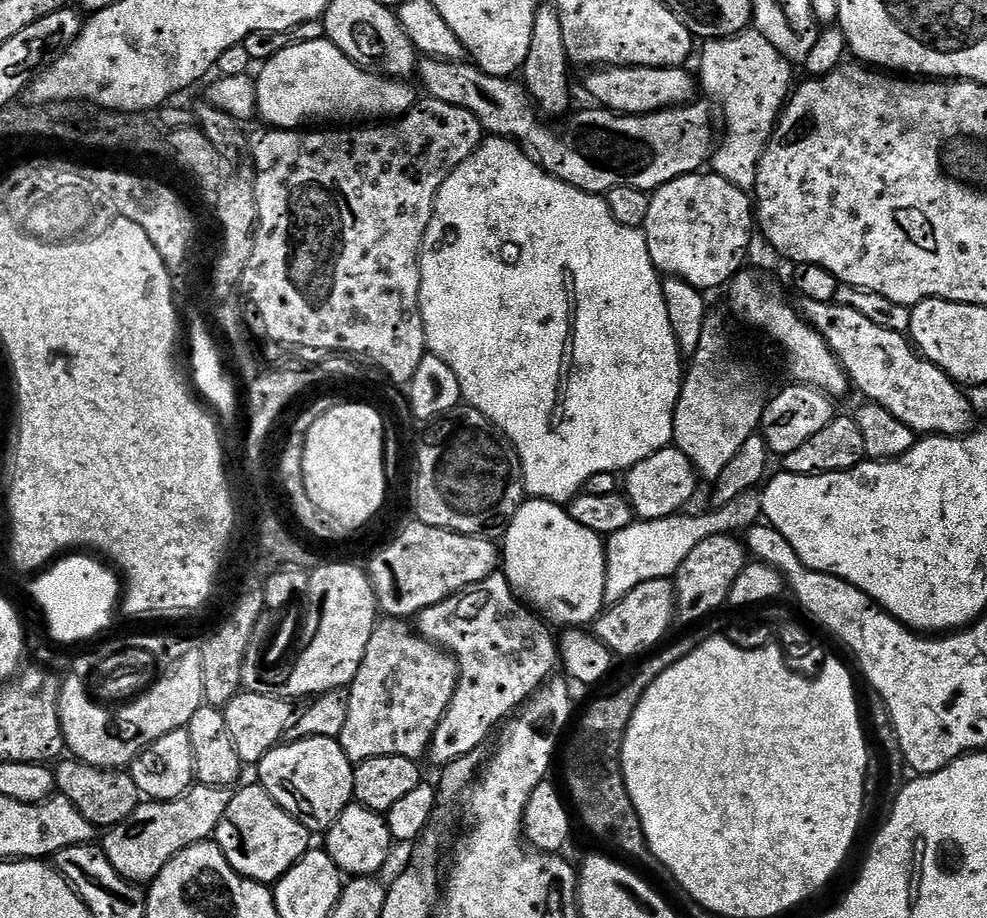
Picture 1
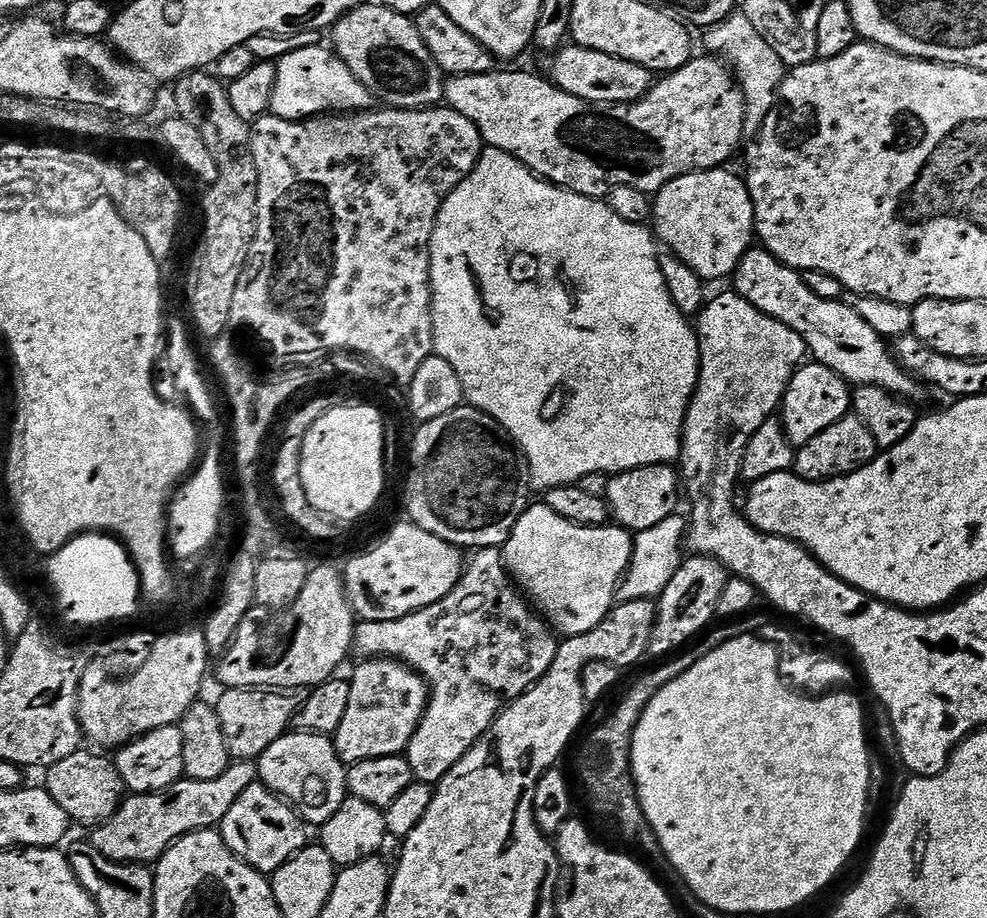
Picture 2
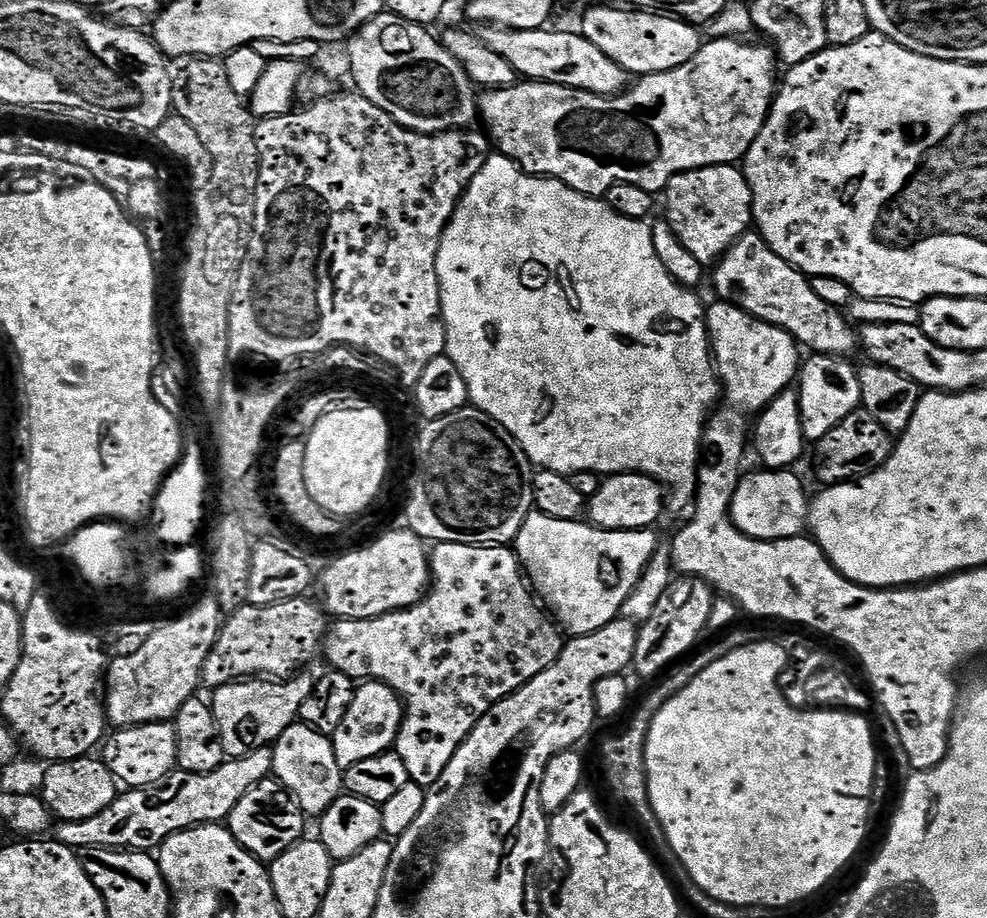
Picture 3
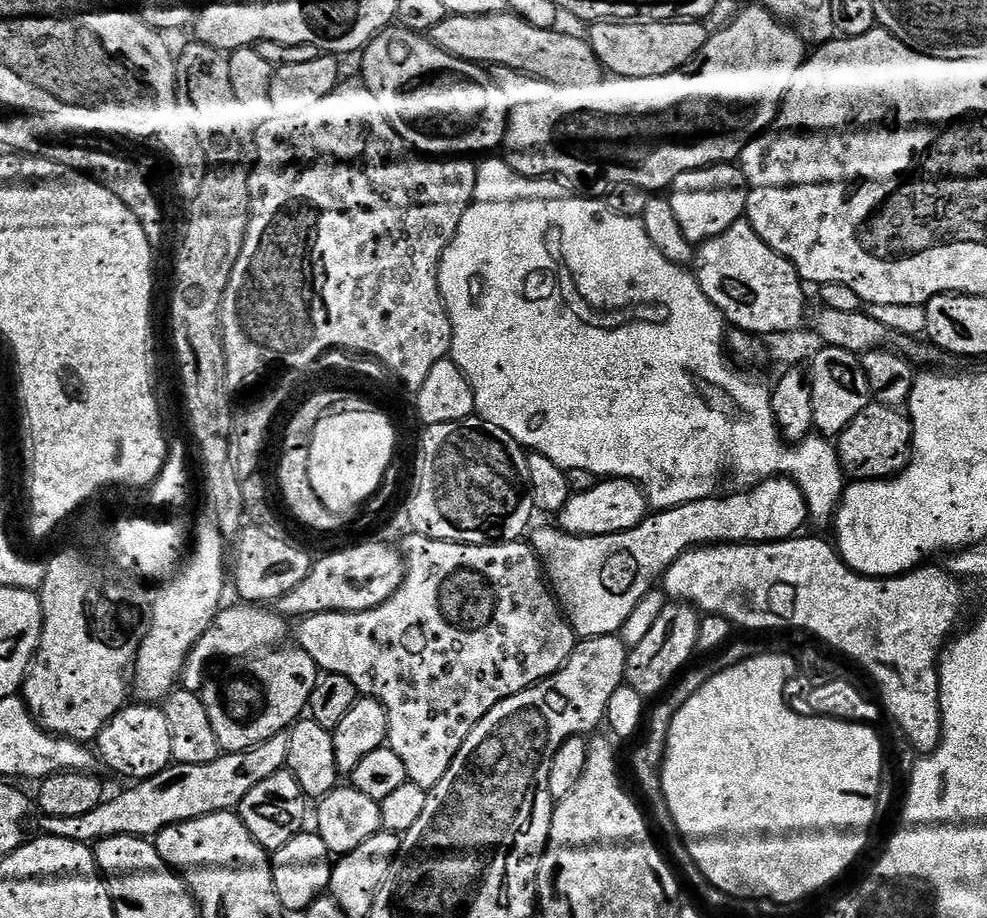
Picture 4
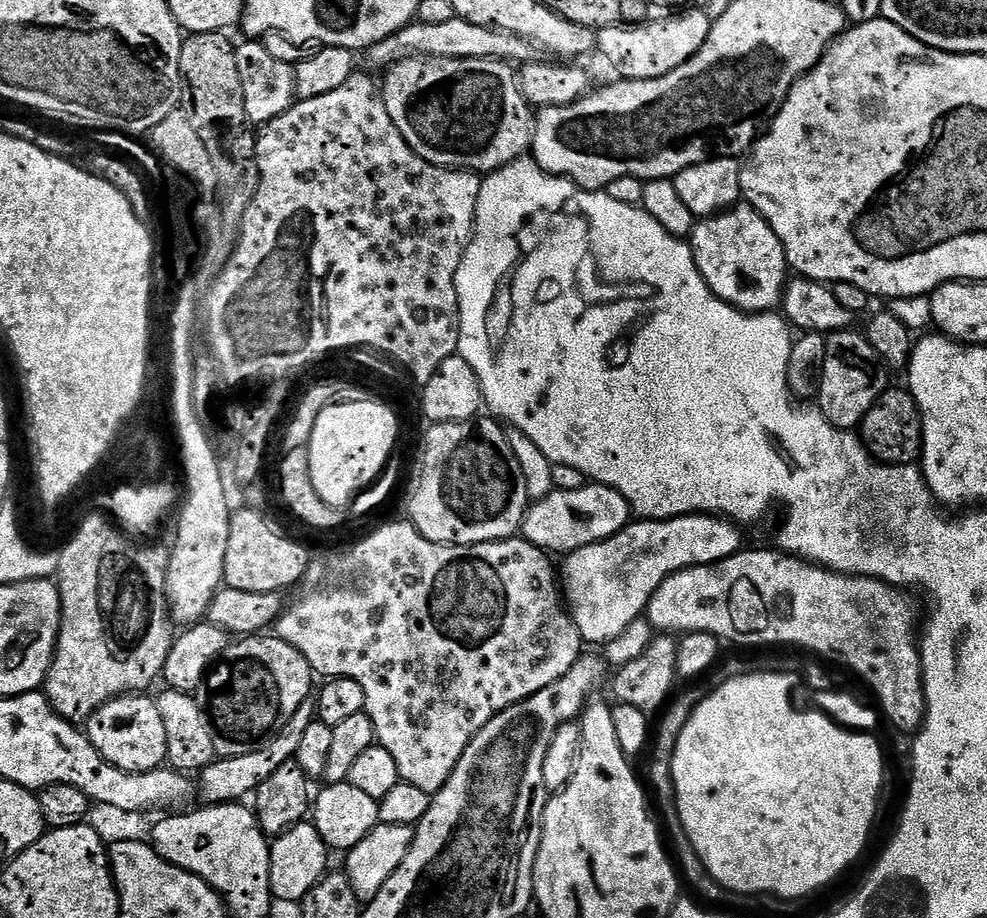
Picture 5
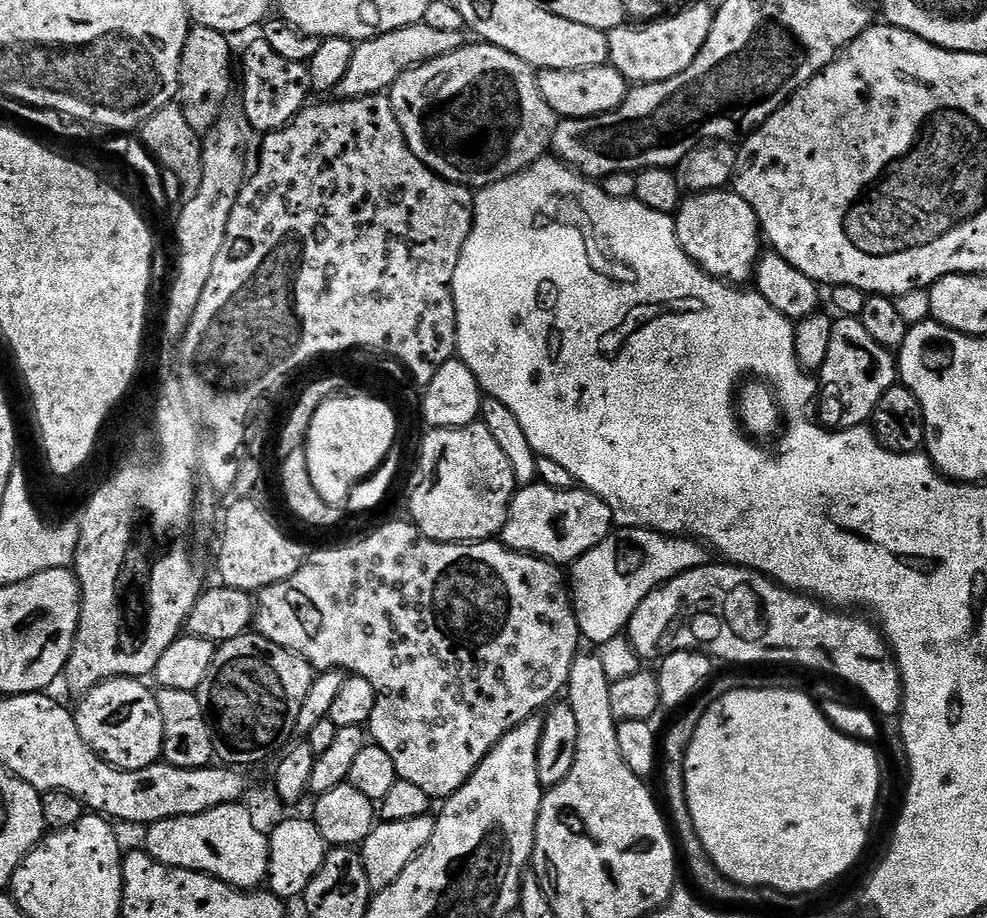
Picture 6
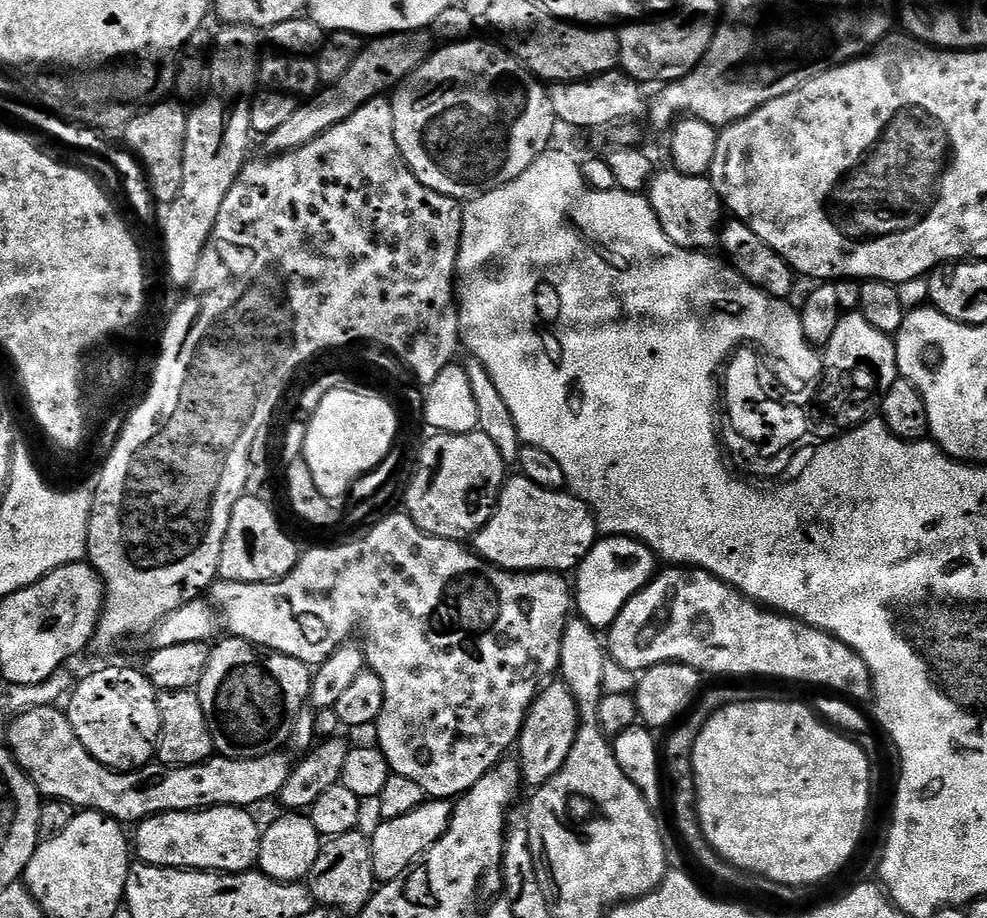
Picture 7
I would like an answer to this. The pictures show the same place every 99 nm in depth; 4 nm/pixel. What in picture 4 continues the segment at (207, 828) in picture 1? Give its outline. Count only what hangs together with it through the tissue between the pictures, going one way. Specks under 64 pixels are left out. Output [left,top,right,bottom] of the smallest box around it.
[38,732,290,845]

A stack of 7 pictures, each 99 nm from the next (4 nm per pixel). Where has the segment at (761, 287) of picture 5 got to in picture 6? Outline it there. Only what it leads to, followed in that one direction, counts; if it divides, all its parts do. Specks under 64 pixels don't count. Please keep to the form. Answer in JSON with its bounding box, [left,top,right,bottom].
[674,190,762,286]

